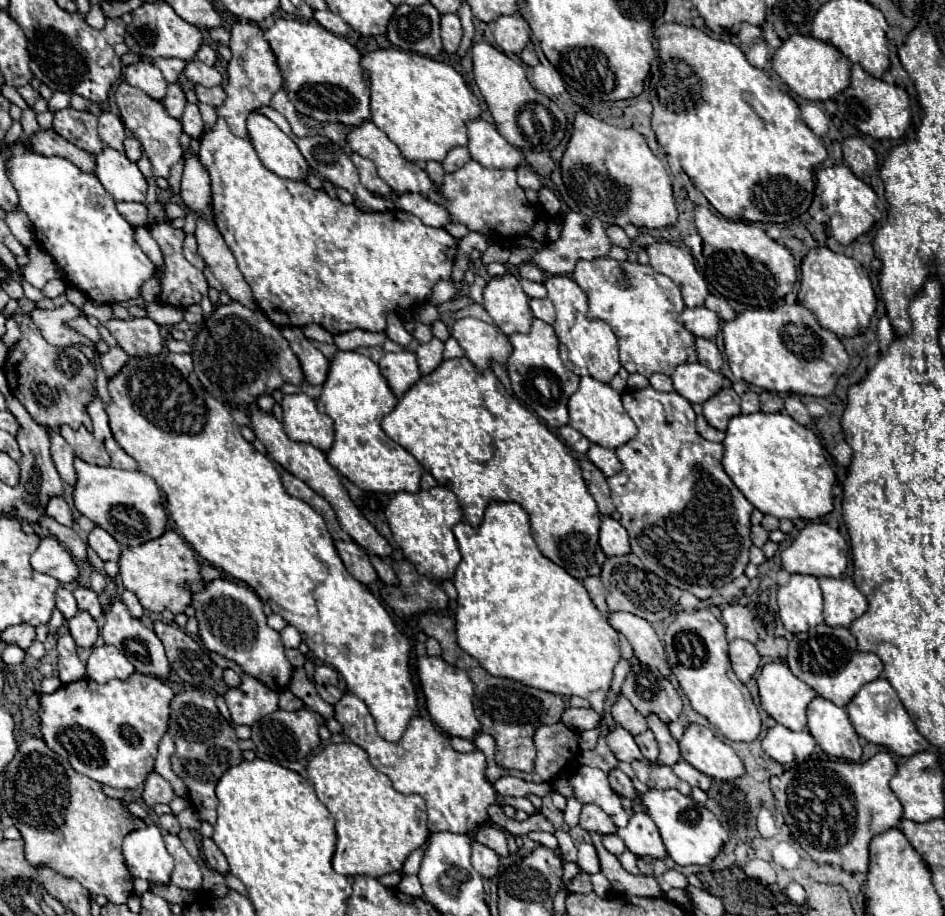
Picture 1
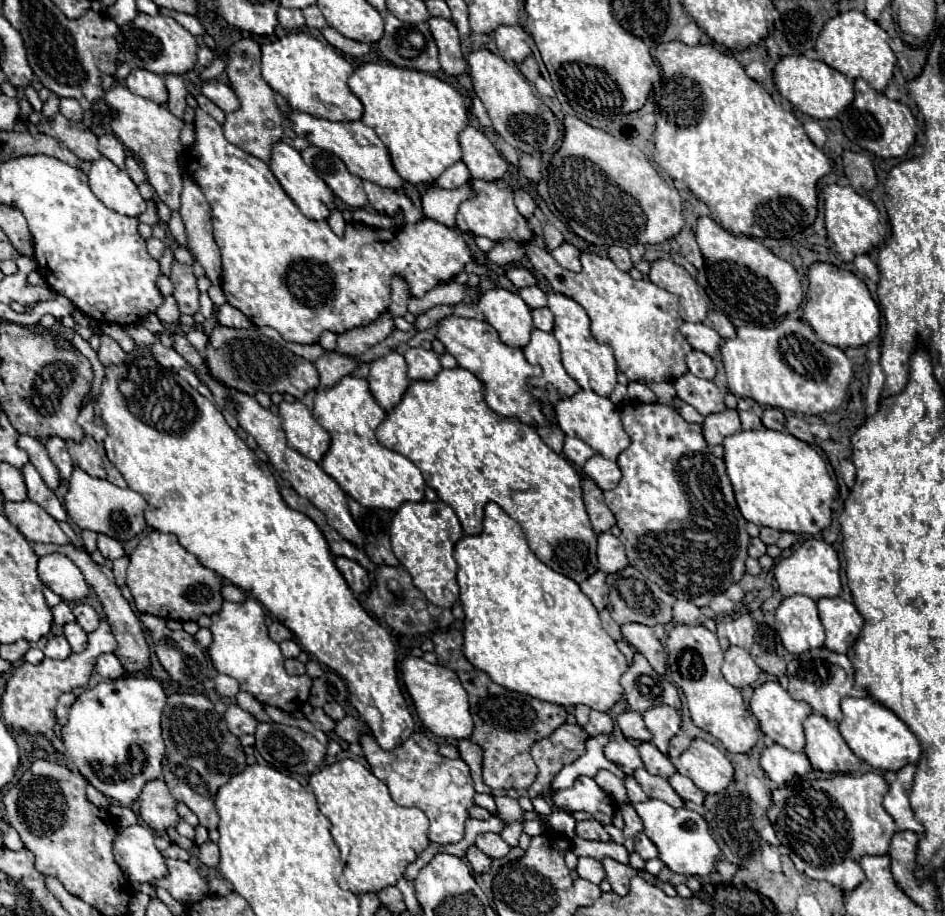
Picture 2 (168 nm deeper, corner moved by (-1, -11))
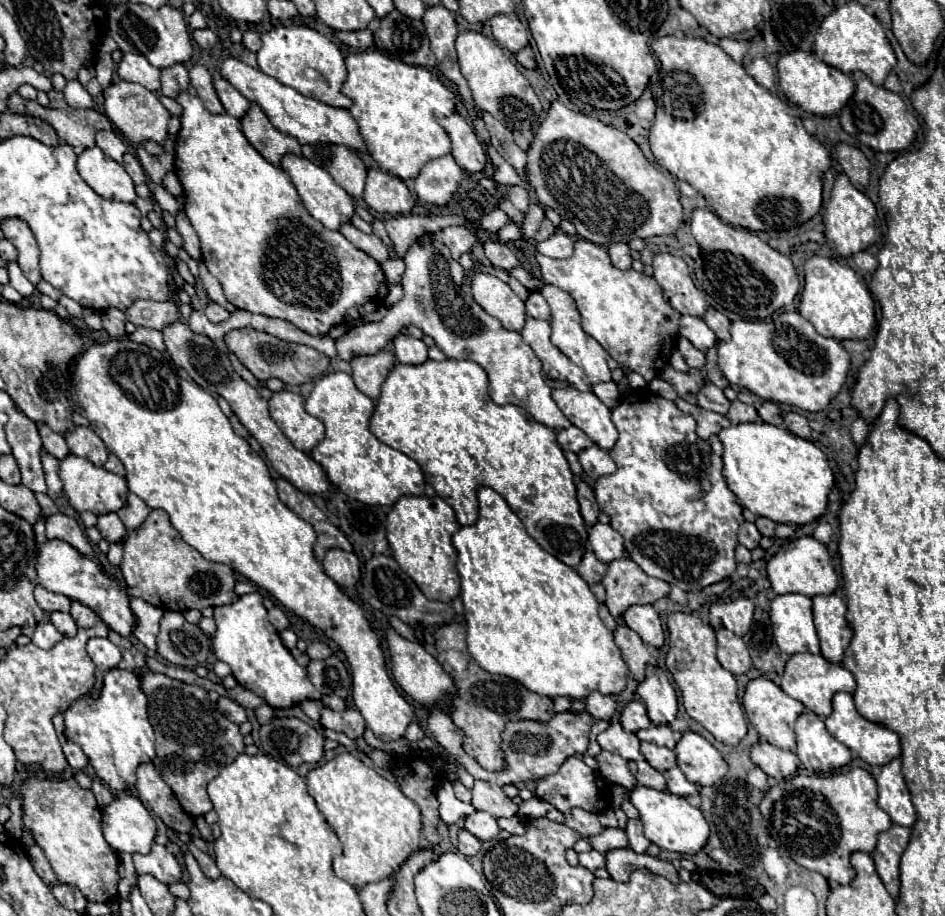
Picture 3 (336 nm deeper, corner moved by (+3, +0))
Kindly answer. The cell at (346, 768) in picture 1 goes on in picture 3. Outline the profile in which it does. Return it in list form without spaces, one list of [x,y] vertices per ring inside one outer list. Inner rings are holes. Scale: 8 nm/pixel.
[[[349,752],[339,754],[337,758],[313,768],[307,774],[307,788],[317,808],[327,818],[329,826],[333,826],[335,836],[339,836],[339,848],[333,852],[333,871],[341,880],[351,884],[353,888],[363,888],[365,884],[379,882],[387,876],[393,876],[399,866],[421,846],[421,810],[419,806],[407,798],[393,782],[379,776],[373,768],[365,766],[359,758]]]

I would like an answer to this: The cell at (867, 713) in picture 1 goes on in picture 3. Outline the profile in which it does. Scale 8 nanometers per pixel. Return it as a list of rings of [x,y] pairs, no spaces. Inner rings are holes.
[[[837,692],[833,696],[833,712],[831,712],[831,716],[825,718],[825,728],[831,732],[831,736],[835,736],[841,744],[845,744],[851,752],[855,752],[861,760],[865,760],[871,766],[875,766],[875,764],[883,766],[883,764],[889,764],[893,758],[901,756],[899,736],[895,732],[859,716],[859,712],[855,710],[855,704],[853,704],[853,696],[847,692]]]

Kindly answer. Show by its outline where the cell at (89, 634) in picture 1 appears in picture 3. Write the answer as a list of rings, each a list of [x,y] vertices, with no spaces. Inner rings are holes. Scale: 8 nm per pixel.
[[[51,612],[51,624],[53,624],[63,636],[75,636],[75,634],[77,634],[77,624],[73,622],[71,614]]]

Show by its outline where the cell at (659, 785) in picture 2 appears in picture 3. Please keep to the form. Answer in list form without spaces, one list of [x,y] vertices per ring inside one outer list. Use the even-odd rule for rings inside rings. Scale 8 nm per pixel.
[[[629,760],[629,770],[631,774],[635,776],[635,780],[641,784],[641,786],[649,786],[653,790],[667,790],[667,784],[665,784],[665,778],[661,772],[657,772],[655,768],[651,768],[645,760]]]

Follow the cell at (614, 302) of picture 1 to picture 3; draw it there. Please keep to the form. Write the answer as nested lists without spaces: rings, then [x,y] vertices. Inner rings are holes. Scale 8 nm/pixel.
[[[587,240],[575,242],[575,254],[569,260],[553,260],[543,254],[537,254],[537,262],[541,268],[541,280],[545,284],[553,284],[565,290],[575,300],[575,306],[579,308],[579,314],[581,314],[583,330],[589,336],[593,336],[607,350],[607,354],[613,360],[617,360],[617,364],[625,366],[629,372],[641,374],[647,382],[659,376],[659,372],[669,362],[671,350],[677,344],[675,334],[679,330],[679,314],[667,304],[667,300],[663,298],[663,290],[651,276],[645,276],[643,272],[635,272],[635,270],[615,268],[609,260],[607,248]]]

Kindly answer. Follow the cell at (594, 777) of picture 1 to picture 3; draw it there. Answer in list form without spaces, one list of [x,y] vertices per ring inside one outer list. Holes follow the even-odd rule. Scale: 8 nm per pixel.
[[[569,756],[561,764],[557,774],[535,780],[535,796],[549,802],[563,814],[567,814],[575,806],[579,806],[587,812],[595,812],[595,814],[603,812],[611,806],[611,786],[605,782],[605,778],[601,778],[595,770],[591,770],[579,756]]]

